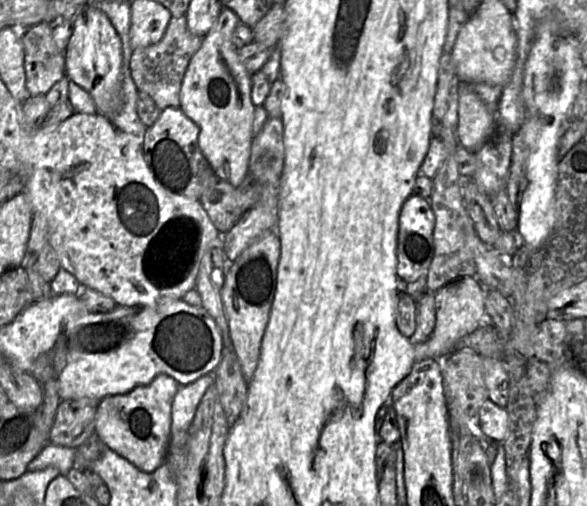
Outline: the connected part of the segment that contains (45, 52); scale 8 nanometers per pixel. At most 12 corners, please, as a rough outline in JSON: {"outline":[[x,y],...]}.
{"outline":[[54,24],[22,36],[26,89],[45,96],[65,76]]}

